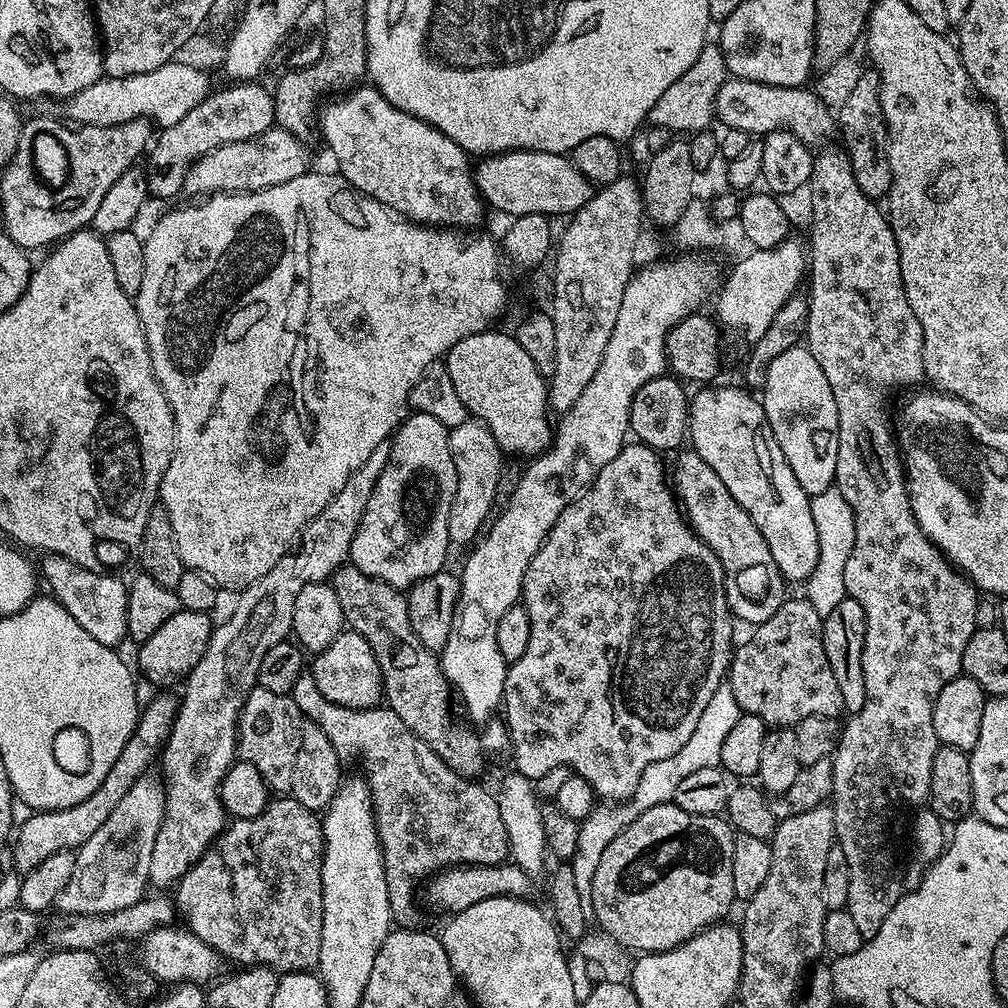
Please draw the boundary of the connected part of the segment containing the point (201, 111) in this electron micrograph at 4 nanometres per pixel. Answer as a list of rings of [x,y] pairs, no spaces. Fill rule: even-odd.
[[[232,82],[227,86],[229,88],[224,88],[221,92],[213,91],[202,102],[198,102],[198,106],[194,106],[194,110],[190,110],[190,114],[186,114],[182,122],[174,122],[174,126],[163,129],[155,137],[147,157],[148,164],[146,163],[148,191],[153,197],[157,196],[160,200],[172,200],[176,195],[179,197],[184,190],[186,174],[190,166],[198,162],[198,158],[210,154],[210,150],[218,150],[218,146],[226,146],[230,142],[246,142],[273,127],[276,119],[276,101],[269,89],[267,92],[260,82]]]

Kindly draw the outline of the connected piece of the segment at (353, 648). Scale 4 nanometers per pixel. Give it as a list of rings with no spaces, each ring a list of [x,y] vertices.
[[[345,630],[326,646],[326,650],[315,653],[310,660],[310,674],[330,698],[330,702],[338,702],[338,706],[347,708],[374,708],[381,703],[384,695],[384,683],[378,666],[378,658],[374,658],[374,650],[370,650],[370,642],[362,638],[362,634]]]

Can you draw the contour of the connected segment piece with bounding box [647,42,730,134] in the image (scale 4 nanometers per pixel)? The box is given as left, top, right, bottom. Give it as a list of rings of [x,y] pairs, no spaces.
[[[712,42],[705,43],[703,50],[694,58],[694,66],[674,82],[674,86],[666,89],[666,94],[654,102],[654,106],[648,111],[647,123],[657,128],[689,128],[689,133],[695,134],[705,131],[708,124],[714,120],[716,110],[716,95],[718,90],[722,90],[724,81],[729,79],[730,73],[722,50]]]

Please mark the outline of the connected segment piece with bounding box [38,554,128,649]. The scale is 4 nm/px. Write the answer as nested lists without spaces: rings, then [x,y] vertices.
[[[51,554],[43,557],[44,561],[38,564],[38,572],[48,583],[51,599],[57,600],[90,634],[97,642],[102,642],[102,646],[119,649],[120,643],[125,643],[128,626],[126,624],[126,606],[128,605],[128,584],[120,581],[116,576],[108,576],[107,571],[95,572],[86,570],[65,556],[53,556]]]

